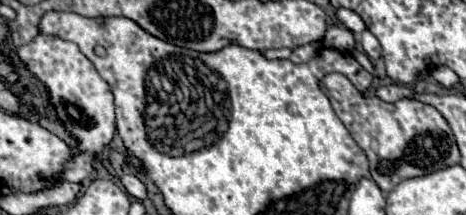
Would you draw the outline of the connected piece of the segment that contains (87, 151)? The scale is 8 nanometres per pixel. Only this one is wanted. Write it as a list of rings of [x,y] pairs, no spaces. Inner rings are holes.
[[[37,35],[31,43],[19,49],[19,57],[25,61],[27,69],[43,81],[51,93],[51,101],[57,107],[57,115],[63,121],[65,129],[77,137],[81,153],[75,155],[71,163],[67,163],[65,173],[61,175],[65,181],[81,183],[91,173],[93,155],[97,155],[115,133],[115,105],[113,93],[109,85],[99,77],[93,63],[79,51],[79,47],[71,41],[63,41],[55,35]]]

